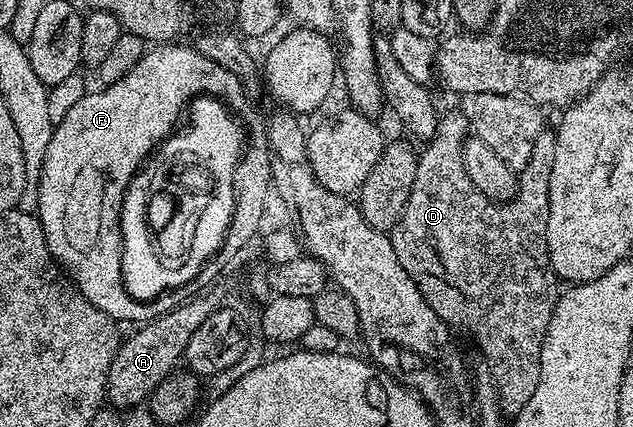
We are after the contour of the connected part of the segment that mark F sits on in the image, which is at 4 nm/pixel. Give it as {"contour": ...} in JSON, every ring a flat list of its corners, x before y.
{"contour":[[168,41,147,49,133,69,125,73,115,84,104,86,101,91,93,90,81,97,61,122,55,125,55,132,45,152,45,161,39,174,39,224,45,233,49,253,63,268,75,288,84,295,101,313,110,319,128,319,132,325,142,325,156,319,180,304,186,303,188,292,175,289,150,301,135,299,123,284,123,199,127,187,135,174,148,162,149,156,168,135,180,126,192,99,210,97,218,99,224,107,240,113,247,107,249,93,243,82,229,69,209,61,193,45,182,47,179,41]]}

